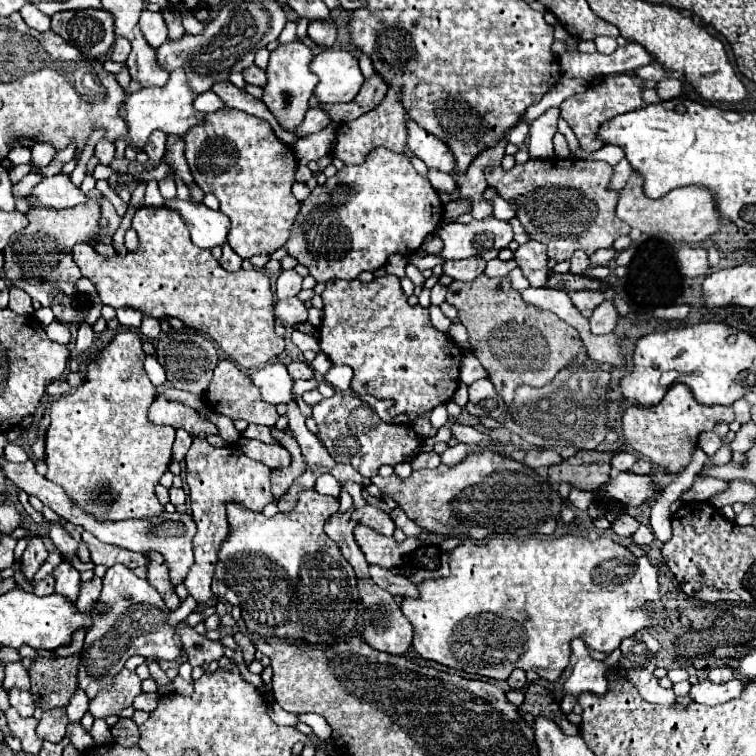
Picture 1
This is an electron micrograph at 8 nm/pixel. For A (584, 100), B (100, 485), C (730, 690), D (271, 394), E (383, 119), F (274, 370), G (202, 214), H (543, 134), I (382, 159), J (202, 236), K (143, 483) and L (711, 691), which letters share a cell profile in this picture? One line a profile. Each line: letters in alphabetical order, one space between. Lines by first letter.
A
B K
C L
D F
E
G J
H
I

